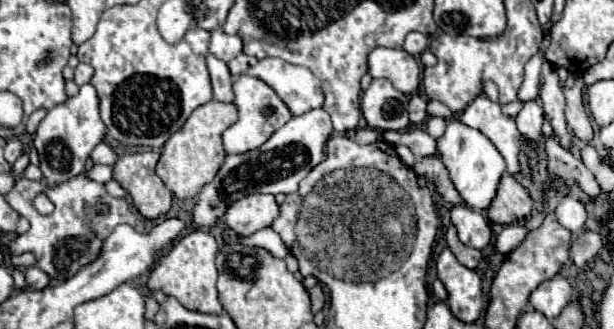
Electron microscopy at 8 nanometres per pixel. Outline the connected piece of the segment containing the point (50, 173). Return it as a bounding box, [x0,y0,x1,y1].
[35,84,105,188]

